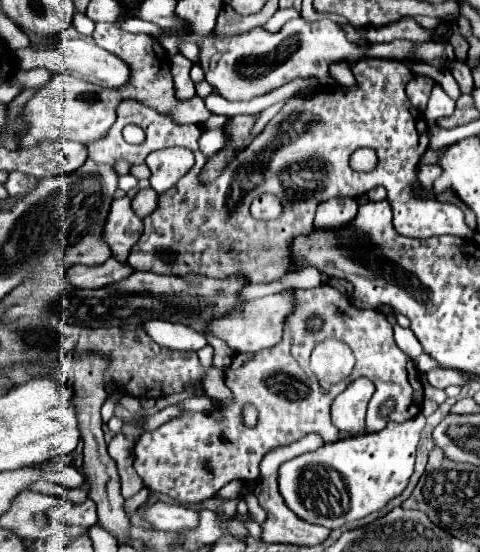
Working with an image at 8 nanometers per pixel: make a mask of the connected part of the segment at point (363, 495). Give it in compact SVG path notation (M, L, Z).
M423 414L405 424L387 422L377 434L343 438L285 462L279 468L279 494L285 506L301 520L329 530L383 510L385 504L397 498L409 484L415 464L415 446L423 426Z

